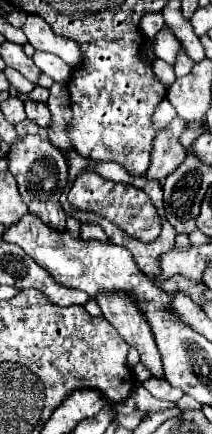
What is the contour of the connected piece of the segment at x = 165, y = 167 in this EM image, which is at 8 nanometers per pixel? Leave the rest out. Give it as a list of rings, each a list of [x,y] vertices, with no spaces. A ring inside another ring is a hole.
[[[173,118],[173,122],[165,130],[157,132],[157,138],[153,140],[153,154],[147,180],[163,182],[181,164],[181,158],[185,158],[185,148],[179,140],[185,128],[187,126],[185,122],[181,122],[181,118]]]

